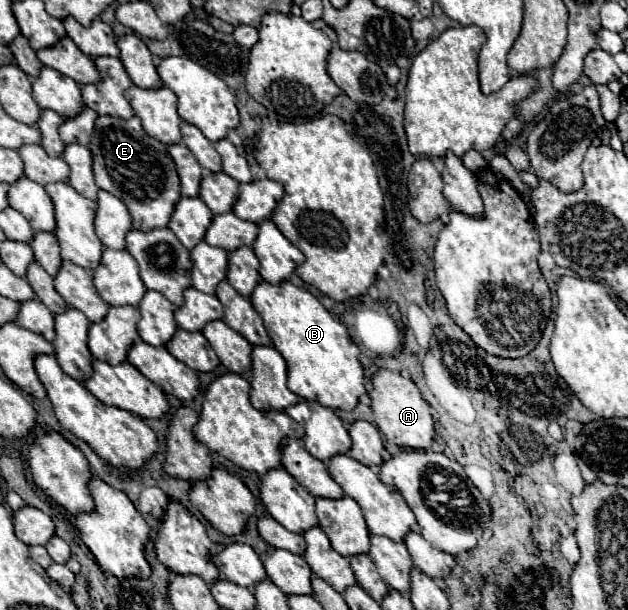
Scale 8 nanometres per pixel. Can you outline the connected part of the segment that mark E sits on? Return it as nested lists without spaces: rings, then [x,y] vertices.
[[[97,117],[89,151],[93,155],[93,173],[97,187],[109,191],[127,205],[135,229],[151,231],[155,227],[167,227],[173,207],[181,197],[179,177],[175,163],[167,153],[167,147],[143,131],[139,117]]]

